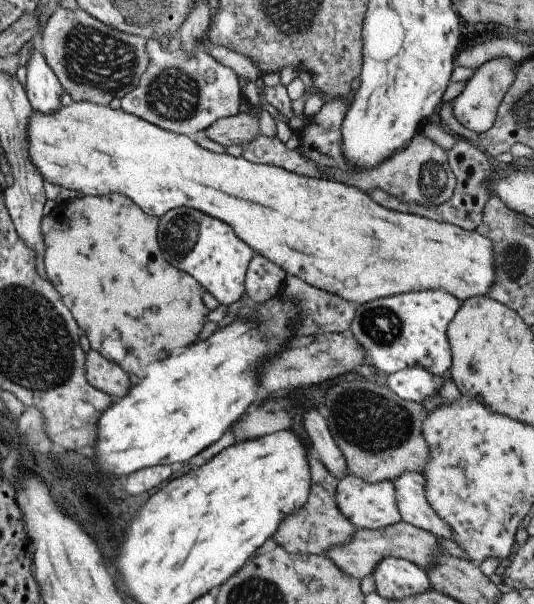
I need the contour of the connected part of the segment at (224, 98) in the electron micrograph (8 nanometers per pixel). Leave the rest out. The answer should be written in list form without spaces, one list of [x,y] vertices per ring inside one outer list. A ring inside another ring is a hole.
[[[148,39],[146,52],[150,56],[146,72],[138,80],[136,88],[121,98],[124,112],[139,116],[162,130],[189,137],[210,128],[216,120],[240,112],[243,92],[237,74],[202,48],[192,56],[182,47],[170,52],[162,48],[160,41]]]

